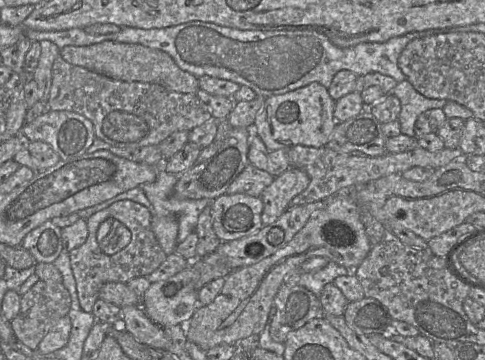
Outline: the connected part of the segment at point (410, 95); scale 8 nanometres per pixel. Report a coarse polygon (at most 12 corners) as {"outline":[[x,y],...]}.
{"outline":[[407,79],[392,94],[401,103],[401,133],[415,136],[420,114],[443,109],[444,99],[425,97]]}

